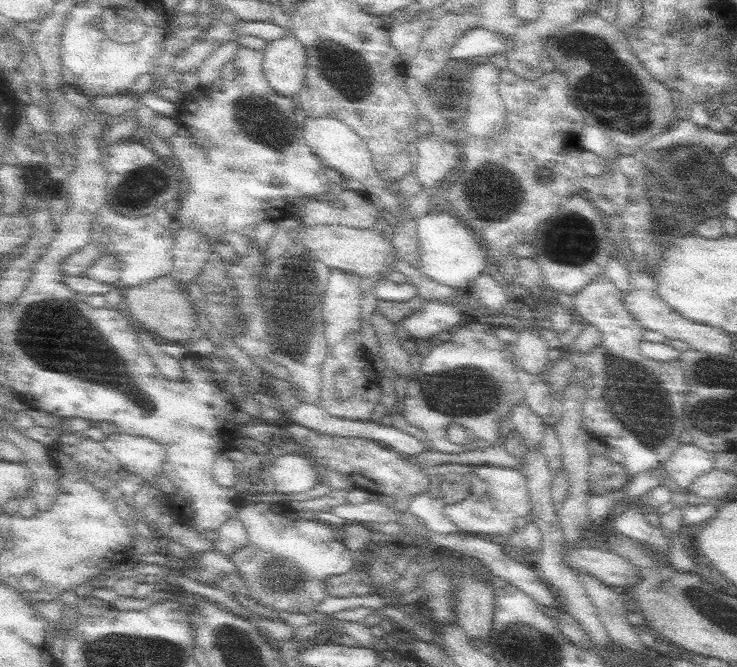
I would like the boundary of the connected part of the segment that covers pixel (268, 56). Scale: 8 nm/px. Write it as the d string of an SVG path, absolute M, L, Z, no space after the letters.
M290 28L280 40L270 42L265 48L263 70L273 90L286 97L296 98L305 87L306 50Z

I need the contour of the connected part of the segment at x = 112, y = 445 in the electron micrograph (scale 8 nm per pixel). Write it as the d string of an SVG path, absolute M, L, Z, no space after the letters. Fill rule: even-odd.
M122 432L105 435L104 445L117 459L121 466L142 476L144 481L156 483L162 476L167 457L164 446L152 438L129 435Z

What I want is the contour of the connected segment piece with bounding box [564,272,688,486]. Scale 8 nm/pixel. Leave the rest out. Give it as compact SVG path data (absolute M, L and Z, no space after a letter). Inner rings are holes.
M605 272L585 284L574 296L576 310L596 325L603 337L588 354L570 352L569 347L564 353L573 362L575 370L586 367L592 375L592 384L583 404L583 421L592 439L622 452L622 464L629 476L628 486L639 472L664 465L681 445L688 383L680 364L663 364L644 356L640 343L646 330L628 312L623 301L625 293Z

